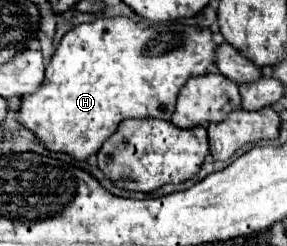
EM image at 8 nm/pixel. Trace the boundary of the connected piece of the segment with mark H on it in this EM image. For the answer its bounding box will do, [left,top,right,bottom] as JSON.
[18,18,216,160]

